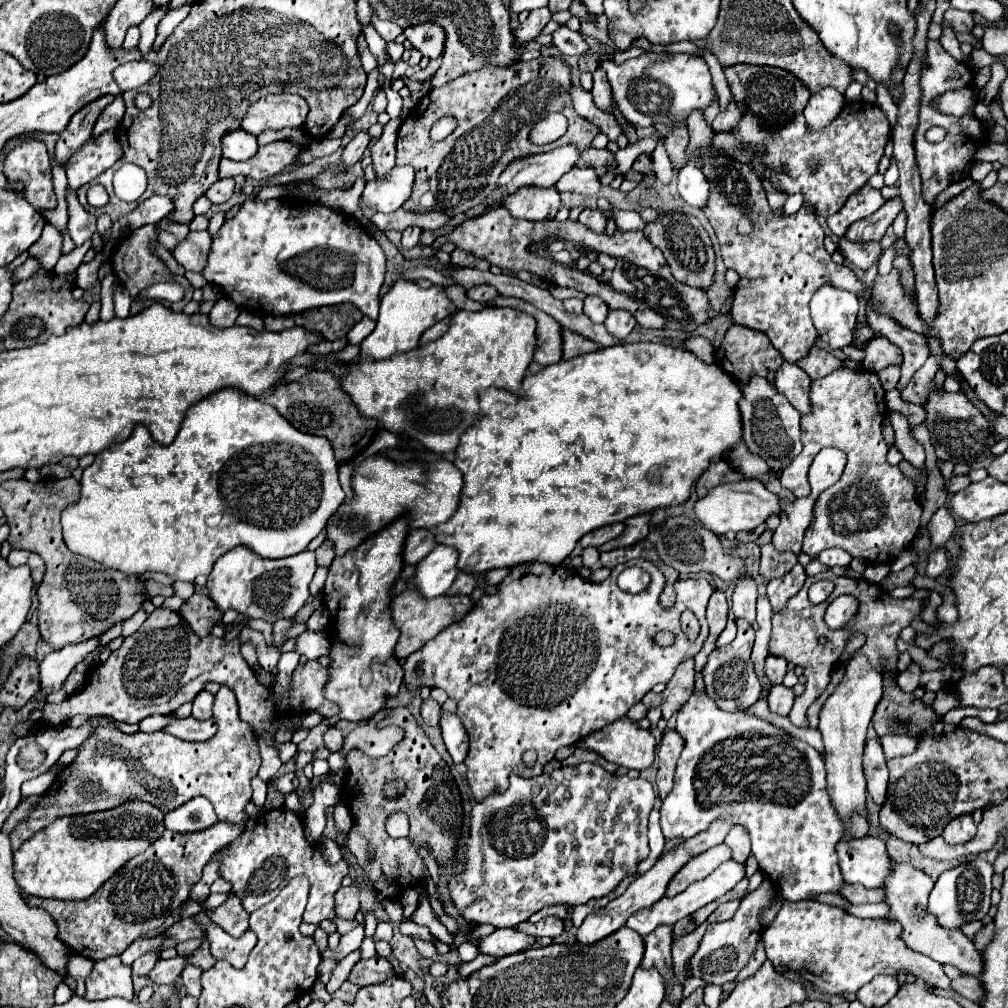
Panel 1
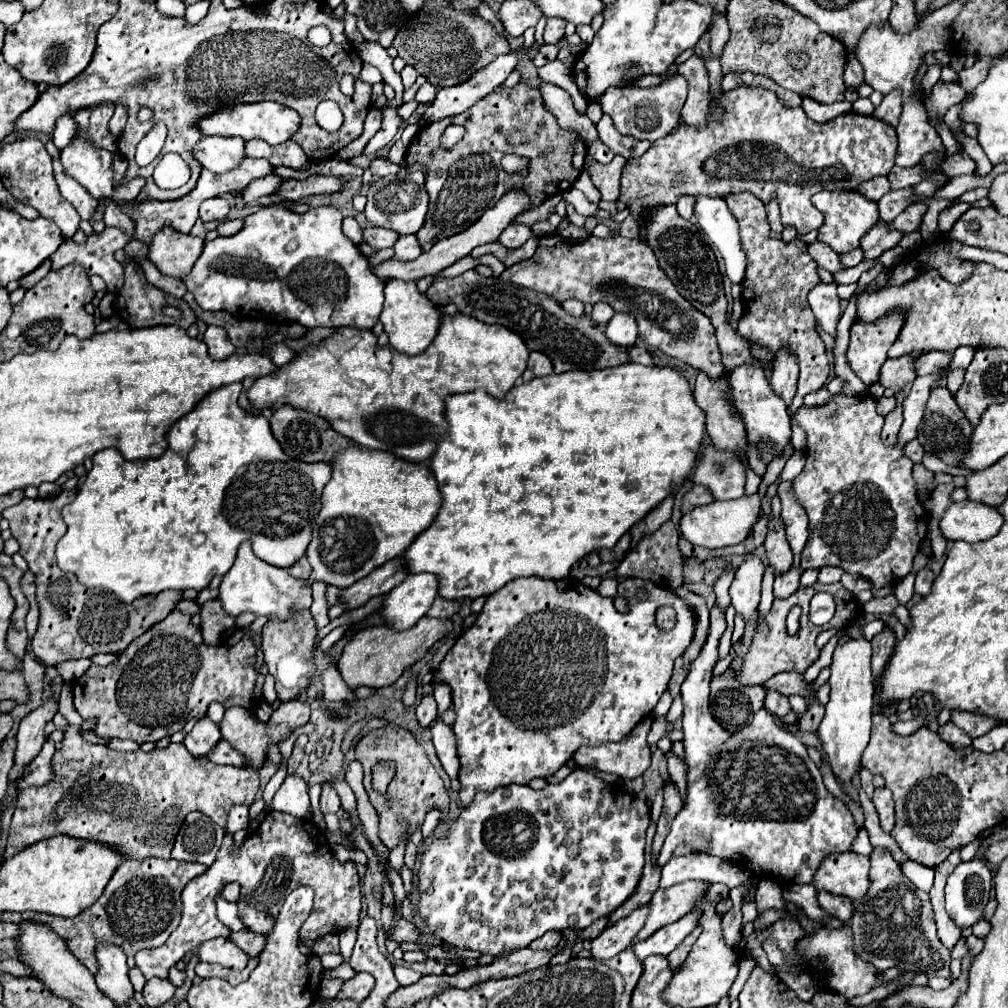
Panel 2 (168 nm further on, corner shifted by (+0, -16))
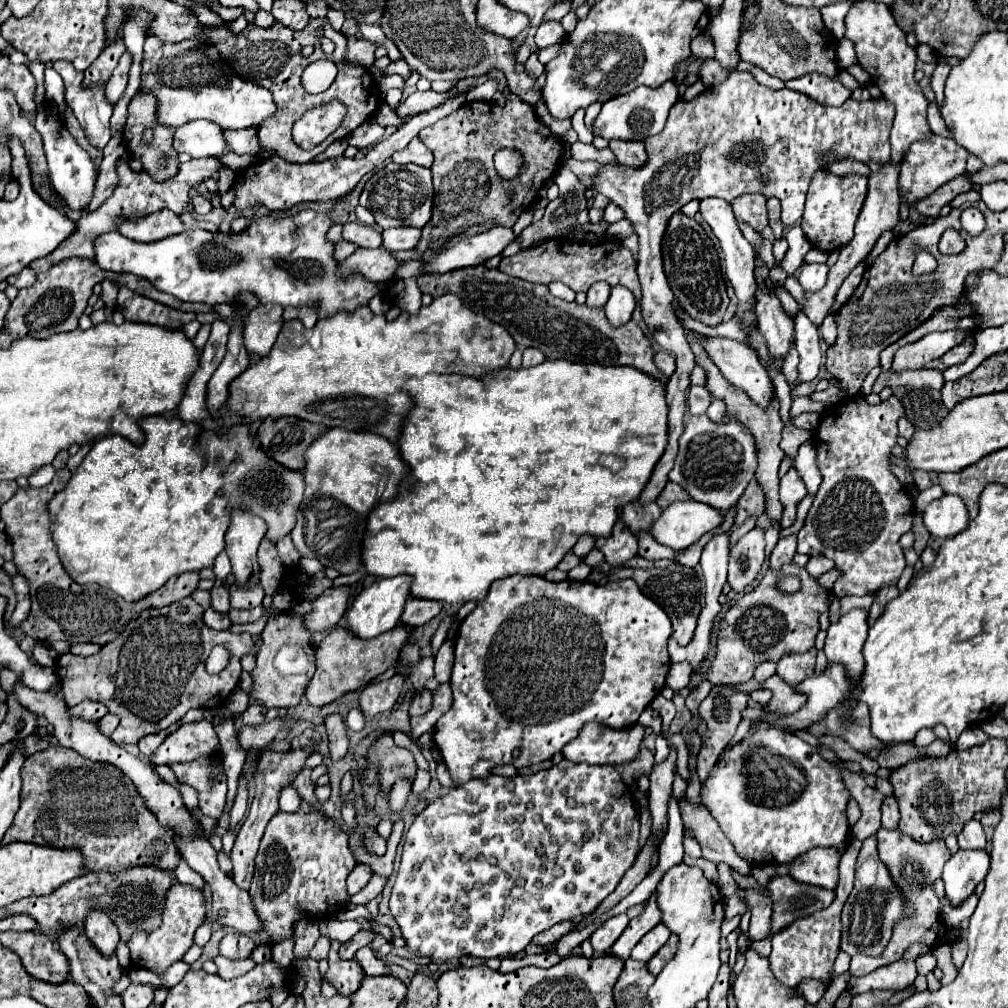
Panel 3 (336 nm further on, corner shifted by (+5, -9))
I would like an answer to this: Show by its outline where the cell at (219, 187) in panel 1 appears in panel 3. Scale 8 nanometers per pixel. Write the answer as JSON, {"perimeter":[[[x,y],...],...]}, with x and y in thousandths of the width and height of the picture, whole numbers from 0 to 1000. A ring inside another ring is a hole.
{"perimeter":[[[198,191],[190,193],[188,201],[190,201],[192,209],[194,209],[194,211],[198,211],[198,213],[204,213],[204,211],[210,207],[210,201],[208,201],[208,199],[206,199],[202,193],[198,193]]]}

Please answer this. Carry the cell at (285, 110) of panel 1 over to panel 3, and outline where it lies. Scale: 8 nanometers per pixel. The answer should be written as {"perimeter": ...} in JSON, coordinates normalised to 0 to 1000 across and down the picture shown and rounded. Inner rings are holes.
{"perimeter":[[[145,37],[137,92],[151,92],[157,98],[155,120],[167,126],[177,126],[190,118],[206,118],[220,128],[246,128],[256,126],[274,110],[266,88],[236,76],[236,72],[224,64],[218,51],[198,37],[188,37],[177,43]]]}

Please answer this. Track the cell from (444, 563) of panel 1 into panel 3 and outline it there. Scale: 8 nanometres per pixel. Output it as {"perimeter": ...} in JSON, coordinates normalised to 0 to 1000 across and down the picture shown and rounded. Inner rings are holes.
{"perimeter":[[[395,570],[395,572],[383,572],[377,576],[371,576],[367,582],[359,584],[353,592],[353,596],[345,602],[343,606],[343,616],[345,616],[345,626],[351,632],[357,634],[369,634],[377,628],[383,628],[395,620],[395,614],[401,606],[401,598],[407,592],[407,578],[409,574],[405,570]]]}

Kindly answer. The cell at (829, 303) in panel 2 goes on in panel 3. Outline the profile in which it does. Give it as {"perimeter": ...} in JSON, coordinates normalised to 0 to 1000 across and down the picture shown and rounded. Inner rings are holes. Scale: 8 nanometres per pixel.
{"perimeter":[[[800,261],[794,269],[794,283],[798,289],[812,289],[819,283],[821,263],[819,261]]]}

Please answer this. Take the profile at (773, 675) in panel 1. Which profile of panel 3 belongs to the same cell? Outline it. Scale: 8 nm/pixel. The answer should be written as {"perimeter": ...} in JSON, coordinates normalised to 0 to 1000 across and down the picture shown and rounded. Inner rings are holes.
{"perimeter":[[[804,644],[800,648],[780,648],[776,656],[772,656],[770,670],[776,672],[782,680],[792,680],[800,672],[808,668],[810,658],[810,644]]]}

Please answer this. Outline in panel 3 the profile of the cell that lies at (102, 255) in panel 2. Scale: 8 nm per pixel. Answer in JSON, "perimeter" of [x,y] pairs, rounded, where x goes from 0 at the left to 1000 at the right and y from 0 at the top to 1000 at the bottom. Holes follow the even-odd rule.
{"perimeter":[[[204,156],[204,158],[190,158],[187,162],[181,162],[177,172],[171,178],[165,180],[153,180],[145,170],[131,170],[129,164],[125,162],[117,162],[117,174],[119,174],[119,184],[115,186],[115,189],[91,211],[81,211],[79,219],[77,219],[77,229],[67,235],[62,243],[58,243],[54,247],[54,251],[40,255],[38,259],[32,259],[28,265],[34,267],[34,271],[44,271],[48,269],[52,263],[56,263],[62,257],[67,255],[85,255],[85,257],[93,257],[93,235],[97,235],[99,231],[105,229],[115,229],[115,221],[113,217],[117,215],[143,215],[153,211],[155,207],[169,207],[175,213],[179,213],[187,199],[188,199],[188,188],[194,186],[196,182],[200,182],[204,176],[210,176],[210,172],[216,172],[218,160],[214,156]]]}

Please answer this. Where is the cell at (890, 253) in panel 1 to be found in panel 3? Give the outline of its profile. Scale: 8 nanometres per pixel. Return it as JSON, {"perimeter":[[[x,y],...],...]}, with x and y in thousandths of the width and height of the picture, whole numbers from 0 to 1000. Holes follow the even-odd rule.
{"perimeter":[[[962,205],[953,211],[953,223],[962,233],[974,231],[978,223],[976,213],[967,205]]]}

